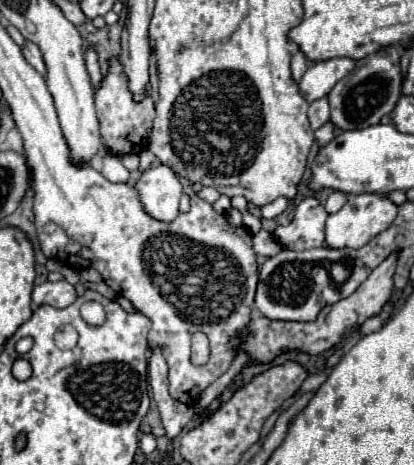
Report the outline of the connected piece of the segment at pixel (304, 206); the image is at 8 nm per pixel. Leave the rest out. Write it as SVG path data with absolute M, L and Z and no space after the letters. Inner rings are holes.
M308 197L298 203L294 219L286 227L276 229L276 239L294 251L322 247L324 245L324 221L328 213L316 197Z

